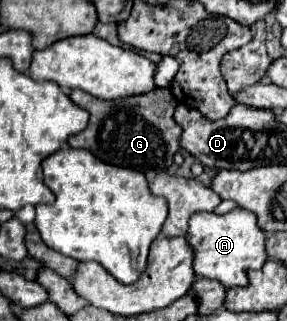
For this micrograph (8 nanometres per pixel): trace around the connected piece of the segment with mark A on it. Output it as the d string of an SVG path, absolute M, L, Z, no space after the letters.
M234 209L226 215L194 213L190 217L188 241L194 251L194 273L198 277L216 279L226 289L248 285L248 271L260 269L266 263L266 235L256 225L256 215L244 209Z

